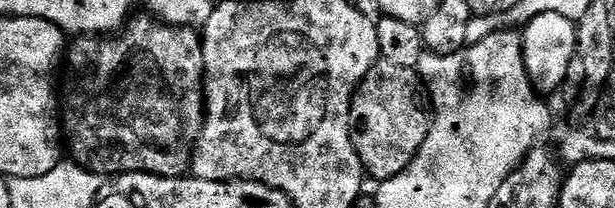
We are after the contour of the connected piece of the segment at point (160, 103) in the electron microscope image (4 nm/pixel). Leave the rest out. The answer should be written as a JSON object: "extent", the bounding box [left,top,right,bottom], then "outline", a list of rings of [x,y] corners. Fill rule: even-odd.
{"extent":[61,17,205,178],"outline":[[[154,17],[132,18],[114,37],[79,37],[67,51],[69,73],[61,101],[63,137],[72,160],[100,177],[148,174],[182,178],[188,174],[205,118],[203,41],[198,30],[173,27]]]}

